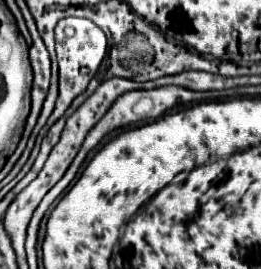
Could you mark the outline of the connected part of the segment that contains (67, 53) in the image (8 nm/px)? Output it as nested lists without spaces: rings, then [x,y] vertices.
[[[67,17],[57,23],[55,43],[57,43],[55,49],[57,49],[57,61],[59,61],[59,97],[57,97],[55,109],[49,117],[51,121],[57,121],[67,111],[71,101],[87,89],[89,81],[95,77],[95,73],[107,53],[105,33],[89,19],[79,19],[79,17]]]

